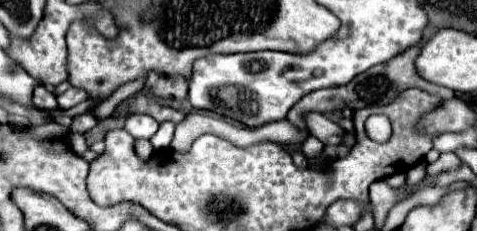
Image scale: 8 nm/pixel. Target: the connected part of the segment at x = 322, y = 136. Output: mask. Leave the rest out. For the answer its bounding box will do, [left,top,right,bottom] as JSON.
[304,112,344,146]

